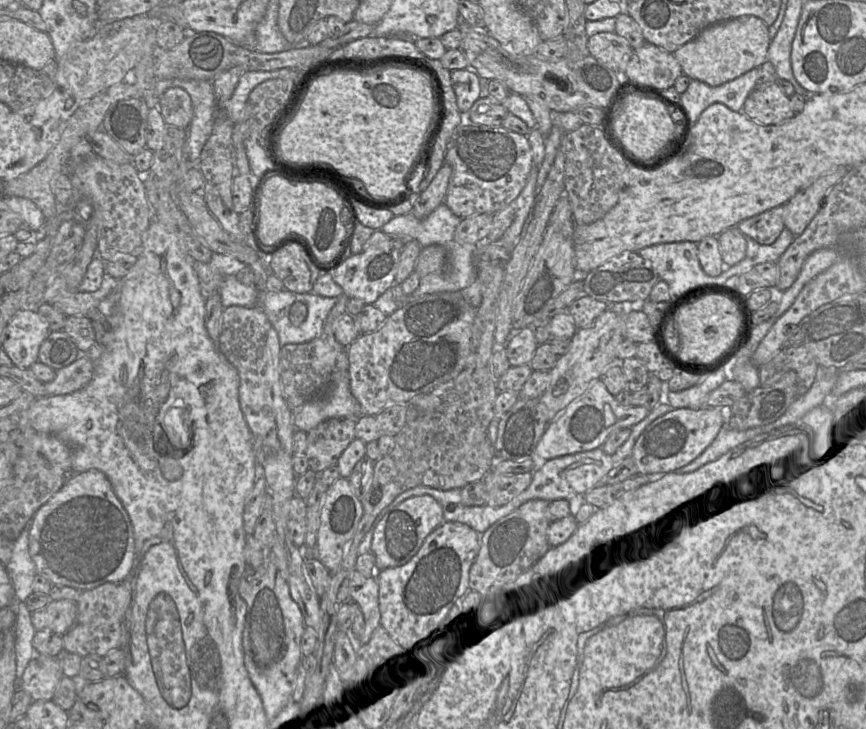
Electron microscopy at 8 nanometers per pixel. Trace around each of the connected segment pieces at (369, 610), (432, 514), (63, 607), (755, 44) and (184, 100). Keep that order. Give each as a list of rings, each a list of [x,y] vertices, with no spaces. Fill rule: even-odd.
[[[355,570],[351,576],[349,592],[350,601],[356,603],[364,615],[364,630],[358,641],[366,644],[373,632],[381,626],[379,585],[376,579],[366,578]]]
[[[430,495],[411,497],[386,514],[377,525],[371,545],[376,570],[399,567],[411,560],[425,539],[444,522],[442,506]]]
[[[50,600],[44,608],[31,613],[31,622],[36,630],[51,630],[63,635],[75,624],[76,617],[76,602]]]
[[[752,15],[741,16],[708,26],[673,55],[683,74],[691,80],[719,86],[766,62],[770,42],[769,26],[762,19]]]
[[[181,87],[168,88],[157,101],[157,106],[167,125],[187,129],[193,118],[192,100]]]

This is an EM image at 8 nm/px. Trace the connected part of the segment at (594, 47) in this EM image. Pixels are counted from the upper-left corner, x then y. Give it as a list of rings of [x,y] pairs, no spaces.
[[[599,32],[588,37],[587,49],[600,64],[622,77],[634,50],[624,37],[615,32]]]

